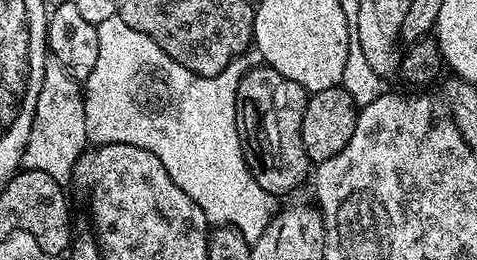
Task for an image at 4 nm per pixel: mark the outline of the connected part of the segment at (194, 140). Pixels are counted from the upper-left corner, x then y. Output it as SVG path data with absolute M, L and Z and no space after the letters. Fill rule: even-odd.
M120 16L104 19L104 23L97 27L100 56L96 58L96 67L92 67L92 75L88 75L84 83L87 142L91 146L126 143L152 151L156 159L164 163L164 171L172 175L172 183L176 183L176 187L180 187L180 191L184 191L184 195L188 195L188 199L192 199L192 203L204 211L211 226L233 227L251 243L260 239L275 215L276 197L256 183L246 165L236 91L240 79L252 68L249 56L237 57L216 77L199 77L173 61L148 35L132 31L132 27L128 27Z

